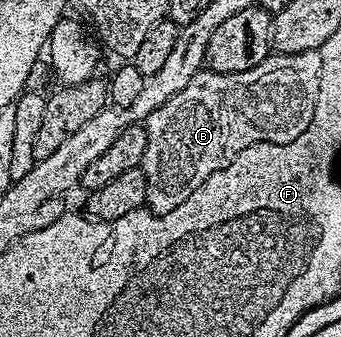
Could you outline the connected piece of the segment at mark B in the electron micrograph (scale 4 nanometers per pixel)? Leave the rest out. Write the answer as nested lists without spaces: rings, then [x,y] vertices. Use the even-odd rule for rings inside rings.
[[[312,49],[311,51],[299,51],[298,53],[274,52],[267,59],[263,59],[263,63],[251,67],[251,71],[239,71],[238,73],[202,71],[197,73],[195,79],[191,79],[191,83],[187,83],[187,87],[183,87],[183,91],[179,91],[177,95],[171,95],[171,99],[167,99],[167,103],[163,103],[163,107],[151,111],[151,115],[143,122],[145,134],[147,135],[147,151],[143,151],[143,159],[139,167],[147,179],[145,205],[149,212],[163,214],[175,207],[179,207],[179,203],[186,201],[203,182],[211,179],[211,175],[215,175],[218,171],[224,169],[229,162],[234,161],[247,147],[251,147],[255,143],[279,143],[282,145],[283,143],[291,143],[299,135],[303,135],[303,131],[310,126],[311,119],[315,115],[315,105],[319,95],[319,79],[322,71],[323,59],[320,52]]]

